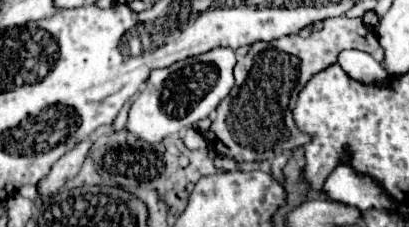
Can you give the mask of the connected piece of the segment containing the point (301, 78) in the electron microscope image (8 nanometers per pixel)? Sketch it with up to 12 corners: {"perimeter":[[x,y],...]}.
{"perimeter":[[363,19],[251,45],[205,139],[263,161],[305,145],[297,93],[343,49],[381,51]]}

